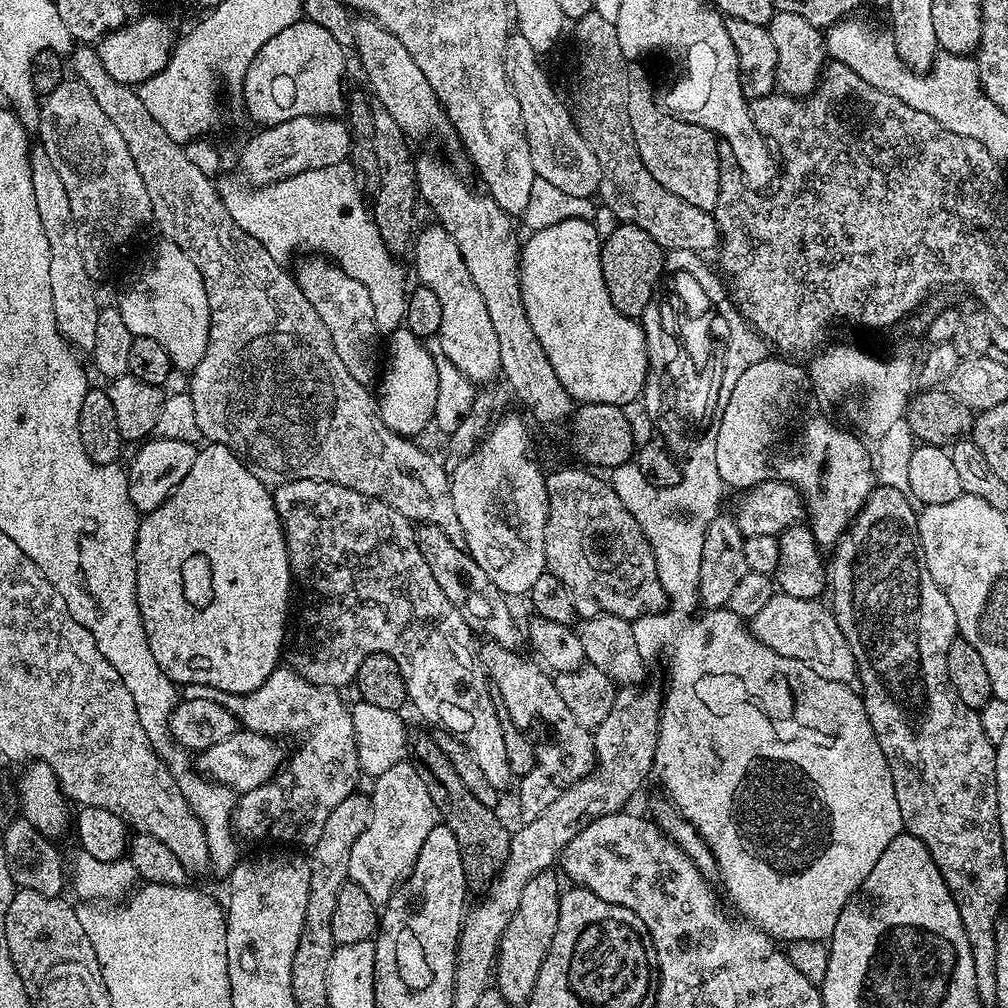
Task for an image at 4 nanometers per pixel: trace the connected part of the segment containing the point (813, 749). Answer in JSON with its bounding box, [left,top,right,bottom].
[631,606,904,942]

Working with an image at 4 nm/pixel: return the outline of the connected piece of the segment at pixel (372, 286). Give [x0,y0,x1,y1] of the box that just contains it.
[224,162,408,334]

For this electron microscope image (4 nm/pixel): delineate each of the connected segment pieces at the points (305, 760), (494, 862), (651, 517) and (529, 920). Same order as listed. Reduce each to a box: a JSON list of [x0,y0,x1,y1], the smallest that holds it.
[[182,666,362,846],[410,734,512,889],[610,462,704,612],[494,870,562,1006]]

